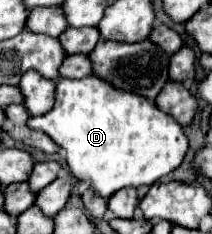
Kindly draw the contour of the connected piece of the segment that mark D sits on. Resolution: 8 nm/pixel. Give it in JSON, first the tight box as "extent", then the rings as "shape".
{"extent":[29,75,189,197],"shape":[[[97,75],[85,79],[57,81],[55,107],[39,117],[29,119],[29,127],[47,133],[65,153],[75,179],[91,181],[101,197],[111,197],[123,187],[153,185],[177,169],[189,149],[185,129],[165,115],[153,101],[113,87]]]}

